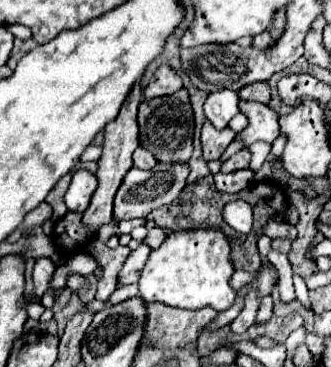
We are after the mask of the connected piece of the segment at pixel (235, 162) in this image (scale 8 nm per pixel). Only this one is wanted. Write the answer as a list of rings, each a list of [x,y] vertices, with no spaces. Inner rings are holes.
[[[242,149],[238,151],[236,155],[232,155],[230,159],[222,161],[222,173],[230,173],[230,171],[238,171],[238,169],[246,169],[250,163],[250,151],[248,149]]]

